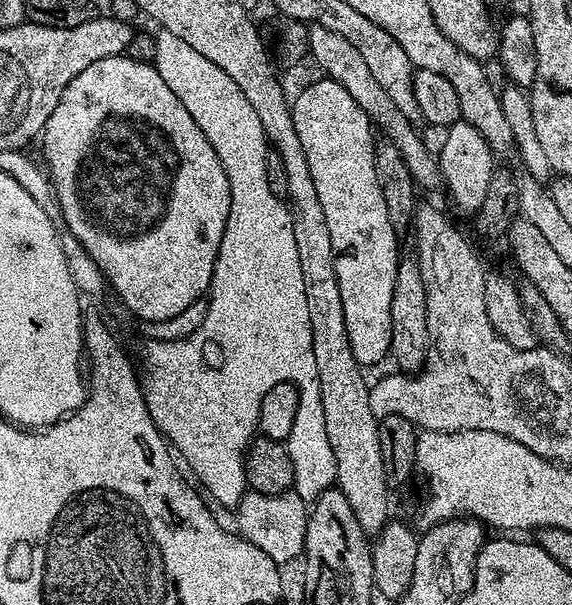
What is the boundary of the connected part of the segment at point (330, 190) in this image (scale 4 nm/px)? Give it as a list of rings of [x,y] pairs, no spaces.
[[[330,78],[304,87],[292,99],[292,112],[297,134],[295,142],[301,145],[300,157],[311,170],[311,178],[319,194],[320,207],[323,208],[331,234],[331,248],[336,254],[334,266],[338,276],[339,293],[342,296],[347,336],[350,337],[355,357],[362,367],[368,368],[384,358],[388,359],[391,354],[391,296],[395,288],[399,261],[399,239],[387,216],[383,188],[379,188],[379,180],[375,176],[375,130],[363,108],[359,108],[351,94]]]

